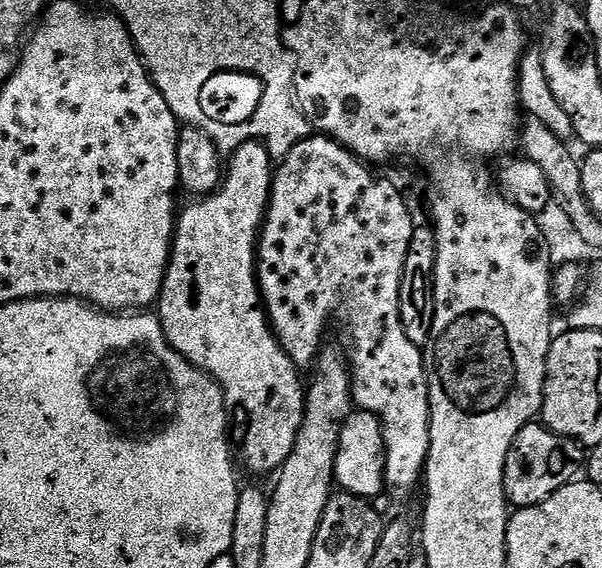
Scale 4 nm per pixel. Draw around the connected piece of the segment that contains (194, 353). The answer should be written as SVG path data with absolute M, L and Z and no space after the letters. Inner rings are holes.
M253 141L243 143L241 147L231 152L229 161L226 163L226 174L223 176L219 188L210 195L197 198L192 201L189 207L181 206L176 216L176 226L172 236L172 253L168 256L168 271L164 274L164 284L160 290L158 300L158 318L162 329L166 333L166 341L186 361L193 363L198 370L211 375L217 383L224 389L224 402L230 408L230 423L234 428L234 439L238 444L238 459L244 463L256 475L268 475L279 472L284 466L284 462L290 457L294 449L294 441L300 432L300 426L304 423L304 400L306 398L306 387L300 384L301 372L298 370L292 358L285 353L282 345L277 341L276 335L272 331L272 325L268 321L268 316L264 314L262 300L260 298L260 284L256 282L256 244L260 237L260 229L264 225L264 217L268 213L268 198L272 188L272 172L274 170L274 155L263 142Z

